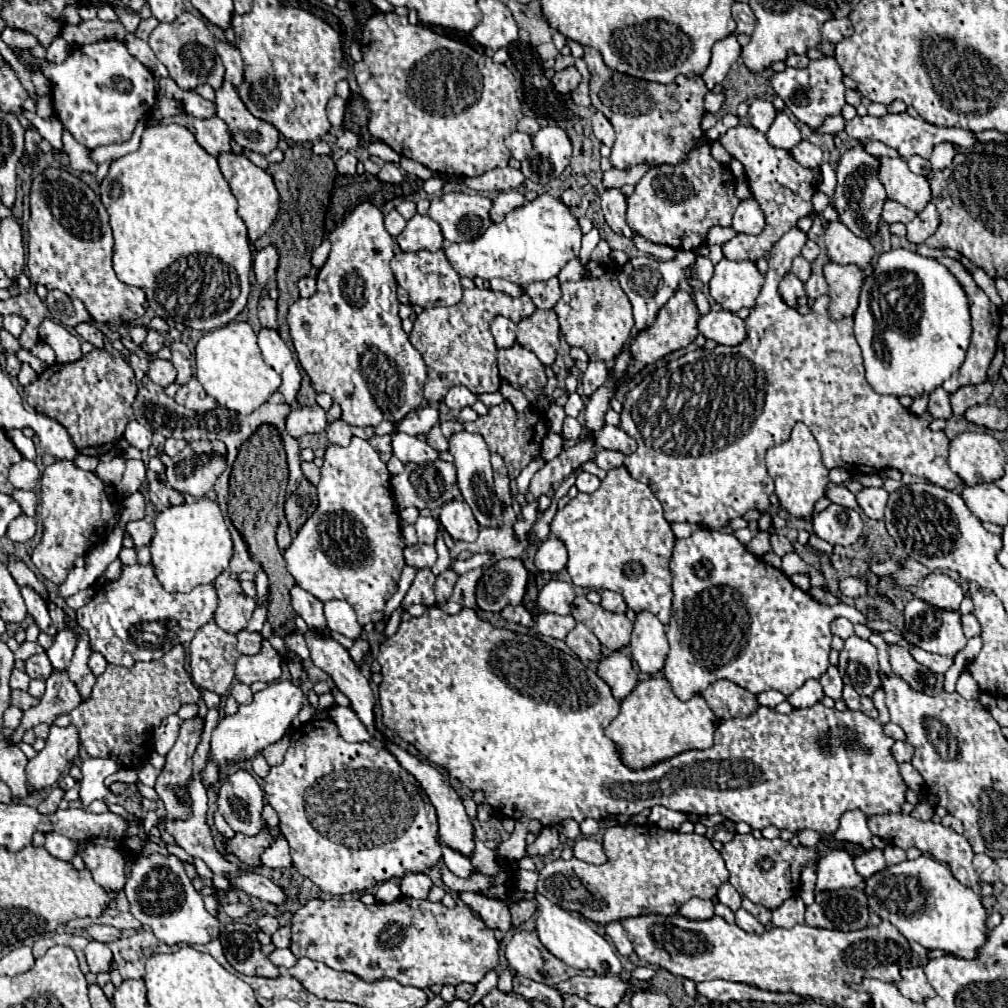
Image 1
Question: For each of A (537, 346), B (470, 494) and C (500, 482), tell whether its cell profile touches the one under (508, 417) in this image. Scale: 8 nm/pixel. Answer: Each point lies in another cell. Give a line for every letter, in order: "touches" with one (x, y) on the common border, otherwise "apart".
A: apart
B: touches (482, 437)
C: touches (504, 463)

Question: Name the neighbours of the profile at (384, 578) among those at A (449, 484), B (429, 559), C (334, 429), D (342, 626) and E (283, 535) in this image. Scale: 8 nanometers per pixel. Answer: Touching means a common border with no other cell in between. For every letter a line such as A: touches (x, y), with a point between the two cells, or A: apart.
A: touches (393, 495)
B: touches (403, 555)
C: touches (341, 445)
D: touches (350, 605)
E: touches (289, 545)

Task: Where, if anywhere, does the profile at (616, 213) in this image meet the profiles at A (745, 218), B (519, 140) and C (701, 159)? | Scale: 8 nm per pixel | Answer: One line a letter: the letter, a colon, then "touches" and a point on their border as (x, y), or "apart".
A: apart
B: apart
C: touches (625, 217)

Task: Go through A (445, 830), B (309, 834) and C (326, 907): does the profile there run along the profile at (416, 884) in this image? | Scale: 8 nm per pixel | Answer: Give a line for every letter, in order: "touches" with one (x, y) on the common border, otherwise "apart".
A: apart
B: touches (413, 873)
C: touches (413, 897)

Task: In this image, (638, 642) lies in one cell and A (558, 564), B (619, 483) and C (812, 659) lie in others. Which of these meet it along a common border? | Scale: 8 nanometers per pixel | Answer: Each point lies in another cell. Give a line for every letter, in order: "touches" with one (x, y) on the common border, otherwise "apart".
A: apart
B: touches (653, 614)
C: touches (668, 649)

